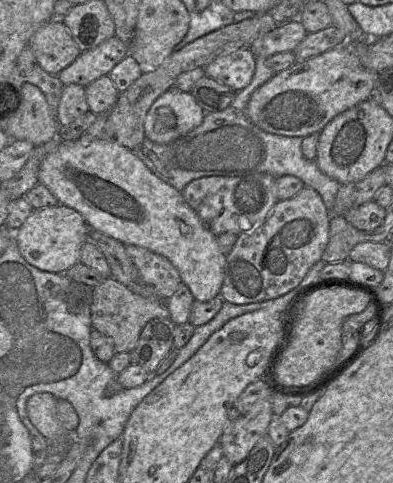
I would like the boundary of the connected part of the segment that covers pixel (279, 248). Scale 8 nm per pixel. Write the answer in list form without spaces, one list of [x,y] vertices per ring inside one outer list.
[[[305,186],[290,199],[278,201],[267,218],[251,231],[238,235],[231,252],[226,255],[225,275],[220,291],[224,302],[244,305],[282,296],[296,288],[309,269],[321,260],[329,241],[331,215],[320,194]]]

